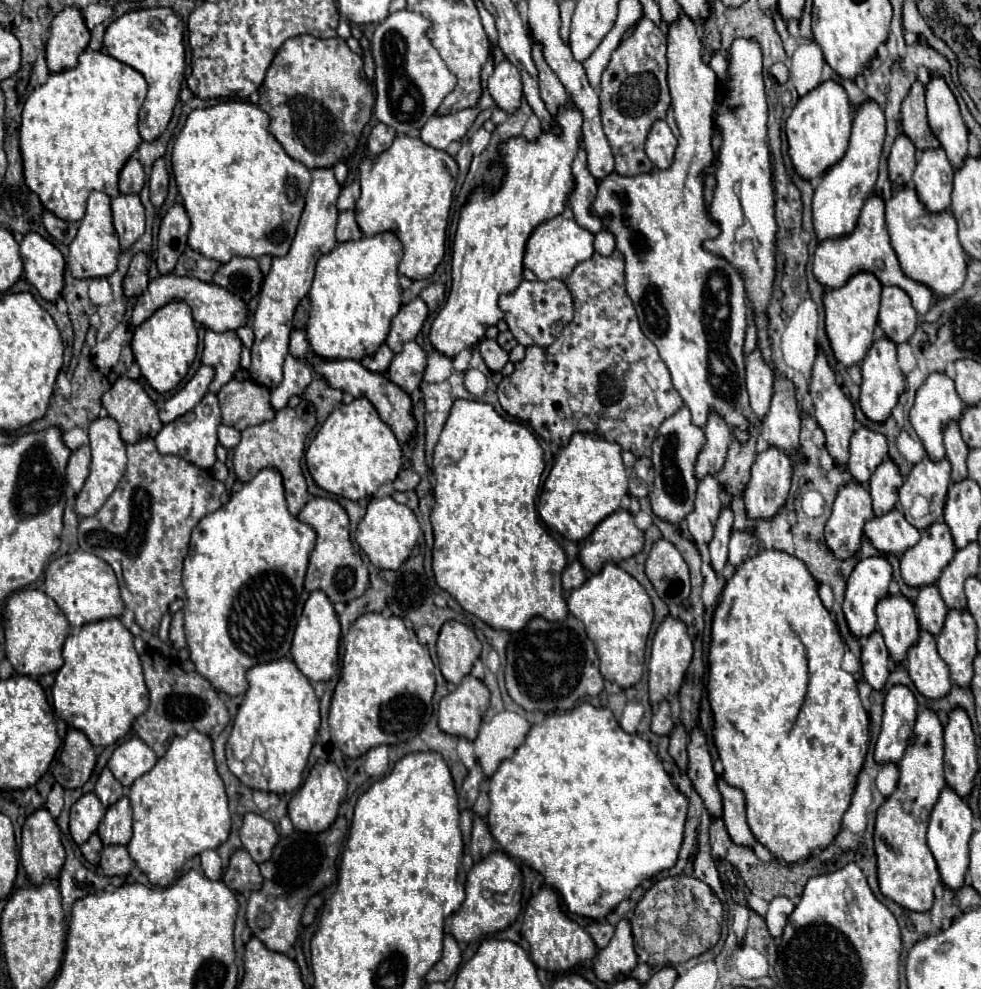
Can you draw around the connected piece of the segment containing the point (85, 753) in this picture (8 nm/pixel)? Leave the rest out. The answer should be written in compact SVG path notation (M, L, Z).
M71 728L65 736L59 760L53 766L53 776L63 788L81 788L97 762L93 744L81 730Z

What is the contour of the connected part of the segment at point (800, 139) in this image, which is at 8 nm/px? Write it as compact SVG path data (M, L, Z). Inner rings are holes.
M829 80L799 98L797 106L793 108L791 116L785 122L787 142L789 142L789 158L793 162L795 172L803 180L813 180L817 176L823 176L827 168L837 164L849 142L849 130L851 130L851 102L837 82Z

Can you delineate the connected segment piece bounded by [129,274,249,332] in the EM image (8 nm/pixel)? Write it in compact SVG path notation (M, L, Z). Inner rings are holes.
M163 274L163 276L157 276L157 278L151 278L149 280L149 286L147 290L137 298L135 306L133 306L133 312L131 312L131 318L129 318L129 328L137 328L143 320L147 320L155 310L159 310L161 306L173 302L173 300L183 300L191 306L193 310L193 318L203 324L205 328L211 328L215 332L229 332L229 330L237 330L241 326L247 326L249 322L249 310L247 310L247 304L243 298L227 292L225 288L217 286L217 284L207 284L207 282L201 282L201 280L191 280L191 278L181 278L181 276L175 276L175 274Z

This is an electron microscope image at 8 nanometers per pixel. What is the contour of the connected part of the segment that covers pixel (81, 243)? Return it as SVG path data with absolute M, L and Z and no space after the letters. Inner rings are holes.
M91 192L87 202L85 218L81 220L79 232L69 244L69 266L73 278L107 278L117 270L117 256L119 256L119 238L113 228L111 218L111 198L105 192Z

